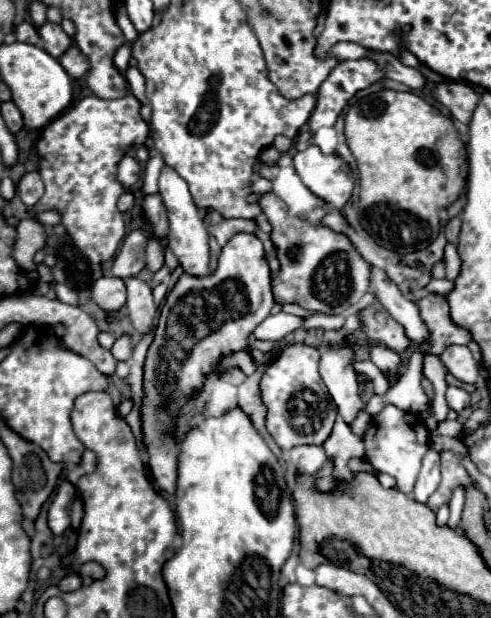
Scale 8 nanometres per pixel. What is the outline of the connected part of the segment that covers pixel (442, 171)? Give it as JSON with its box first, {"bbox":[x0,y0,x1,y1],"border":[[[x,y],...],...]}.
{"bbox":[345,89,463,253],"border":[[[381,89],[349,107],[345,113],[345,135],[359,167],[359,217],[363,229],[375,239],[375,243],[397,253],[413,253],[429,247],[441,229],[439,211],[447,209],[463,189],[463,143],[453,119],[445,117],[439,109],[411,91],[401,93]]]}

